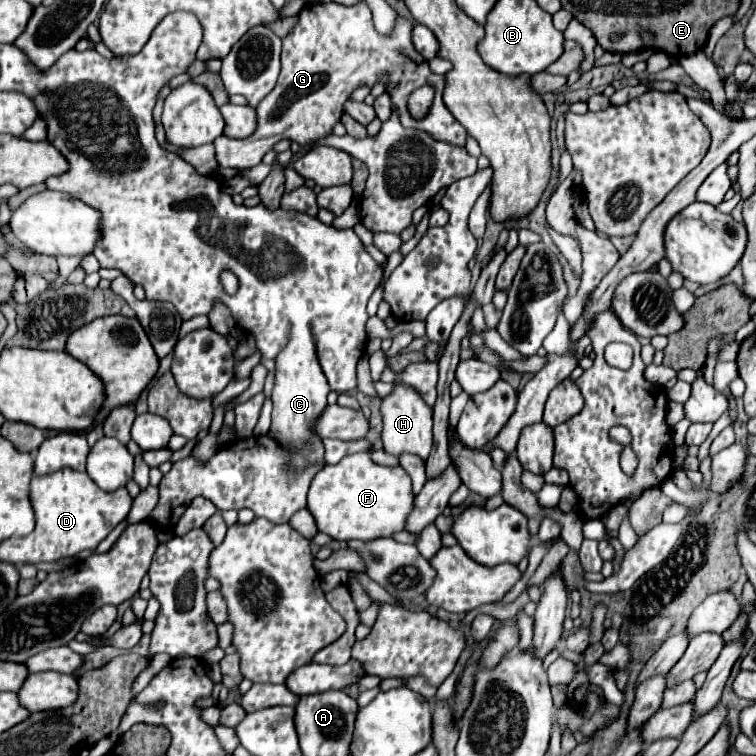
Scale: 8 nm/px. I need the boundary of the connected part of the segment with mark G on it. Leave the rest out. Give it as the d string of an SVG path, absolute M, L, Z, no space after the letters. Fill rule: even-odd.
M333 1L307 3L299 13L295 29L283 39L281 75L275 89L259 105L259 123L255 133L247 139L229 139L225 135L215 139L219 167L255 167L281 139L295 141L299 147L307 147L325 139L333 133L333 125L341 121L345 99L359 85L371 87L377 73L389 73L387 93L397 105L401 123L405 127L427 131L439 141L465 145L467 131L457 123L441 99L443 75L435 75L427 61L415 51L411 43L411 29L413 25L405 17L399 17L395 33L391 37L381 37L373 29L371 9L367 3L357 3L351 7ZM423 85L435 87L435 99L427 115L423 119L415 119L409 113L409 95Z

